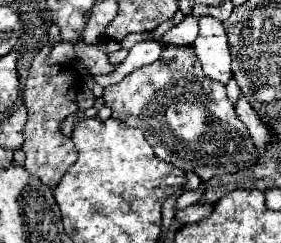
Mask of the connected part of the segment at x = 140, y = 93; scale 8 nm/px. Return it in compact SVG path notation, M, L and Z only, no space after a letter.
M165 46L159 60L133 70L121 84L105 88L111 116L127 126L141 128L155 154L183 172L195 172L203 182L219 174L253 168L259 152L227 100L225 86L203 74L191 46Z

